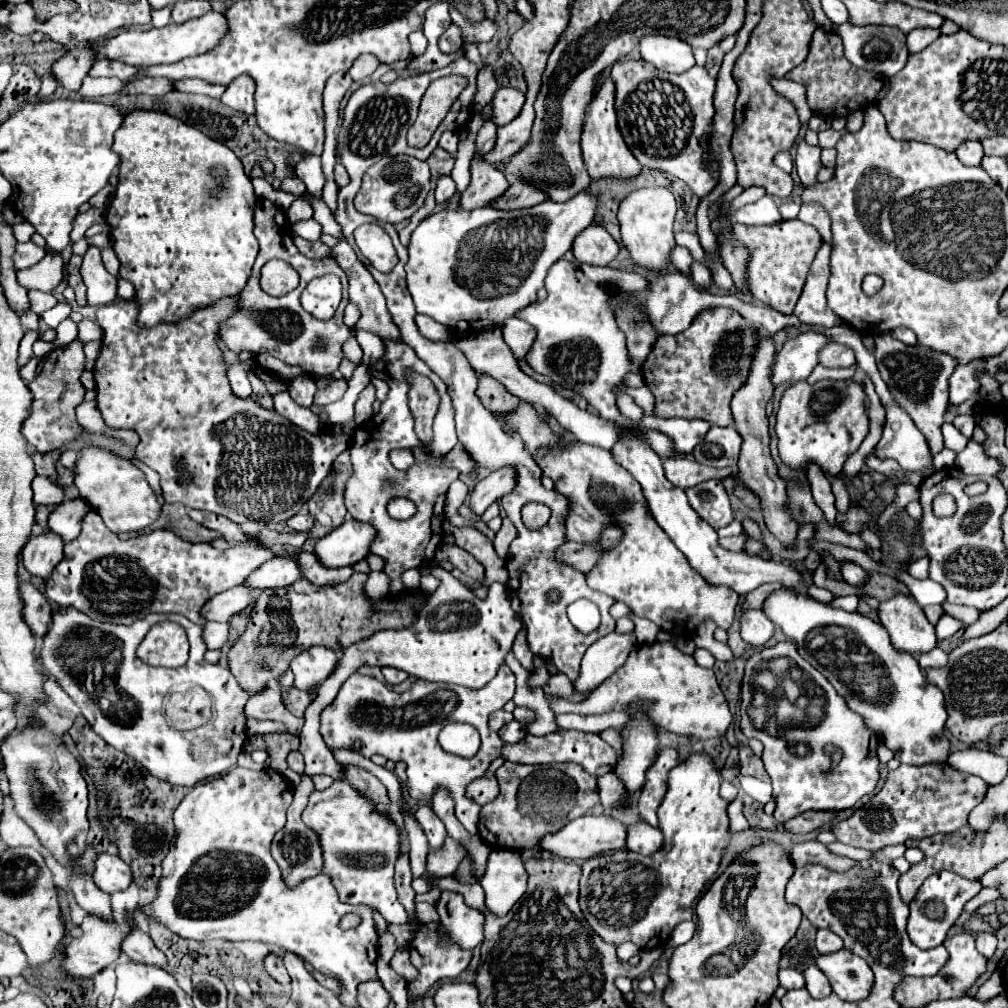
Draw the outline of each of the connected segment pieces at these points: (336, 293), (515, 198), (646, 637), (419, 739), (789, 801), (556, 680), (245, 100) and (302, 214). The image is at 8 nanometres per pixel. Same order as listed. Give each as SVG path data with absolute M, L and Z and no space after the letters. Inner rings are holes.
M324 275L312 280L302 292L302 306L306 312L314 314L318 320L328 320L334 316L342 300L342 285L336 275Z
M514 182L506 190L506 194L492 204L494 208L500 208L500 210L514 210L514 208L532 208L546 200L548 200L548 194L544 194L542 190L536 190L536 186L532 186L530 182Z
M630 614L630 620L636 624L634 628L634 634L638 638L640 644L652 644L656 640L656 634L658 634L658 626L646 618L638 618L636 614Z
M504 664L496 678L490 680L480 690L470 690L464 686L452 686L442 682L426 682L418 680L408 692L394 692L388 690L386 684L378 682L372 676L352 674L342 686L338 696L330 706L326 706L320 714L320 734L330 750L352 750L358 742L358 752L366 758L380 754L392 762L404 762L406 764L406 792L416 802L428 802L432 800L436 788L448 790L448 794L454 800L456 818L464 824L464 828L474 836L478 834L478 818L480 818L480 806L474 804L464 796L464 788L484 776L490 762L500 756L502 740L496 732L488 728L488 716L496 710L500 710L508 700L514 696L514 674ZM448 722L466 722L476 726L476 730L482 736L482 746L476 756L462 758L456 754L450 754L442 750L438 744L438 734Z
M780 642L776 646L757 650L746 663L744 672L745 678L741 685L742 724L740 728L746 734L746 738L758 738L764 744L762 762L766 766L768 776L772 778L774 802L776 802L776 810L774 810L776 822L782 824L784 820L790 820L806 810L846 810L846 808L852 808L860 798L874 792L878 778L880 778L880 772L878 772L880 762L872 750L872 742L874 742L872 730L864 726L864 718L860 718L860 714L848 708L844 698L836 694L832 684L798 654L794 642ZM780 654L794 660L798 668L819 684L823 690L826 690L826 698L828 698L828 706L824 710L824 722L820 722L820 726L788 728L781 737L764 734L764 730L756 730L756 726L752 726L752 718L748 718L748 708L753 698L750 677L761 662L780 658ZM789 742L806 744L808 754L806 756L792 754L788 748ZM828 744L842 750L842 760L834 768L832 768L832 758L824 752Z
M556 672L556 674L550 674L550 678L548 678L548 686L544 686L544 692L546 694L560 694L560 696L566 696L570 702L580 702L582 698L586 698L584 694L574 694L572 690L572 686L570 686L572 682L562 674L562 672Z
M242 74L238 78L234 78L226 92L222 94L222 102L234 110L240 110L244 114L254 114L256 108L254 108L254 82L248 74Z
M296 200L292 206L290 206L290 210L286 212L288 214L288 220L294 224L294 222L300 222L300 220L308 220L308 218L312 218L312 206L310 206L310 202L306 202L306 200Z

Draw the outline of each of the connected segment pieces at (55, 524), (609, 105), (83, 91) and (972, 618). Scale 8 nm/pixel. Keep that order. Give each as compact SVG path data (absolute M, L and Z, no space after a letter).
M80 496L74 500L64 500L50 512L48 526L56 534L60 534L64 542L70 542L80 534L80 524L88 510L92 510L92 506L84 502Z
M610 78L604 80L596 98L588 104L584 132L582 132L582 154L592 180L604 180L604 178L630 180L642 172L642 166L636 162L636 158L632 156L632 152L628 150L628 146L620 136L616 124L616 112L614 112L614 82Z
M86 76L80 88L80 96L86 98L96 98L96 96L106 96L120 92L128 82L118 82L118 78L90 78Z
M942 602L942 608L944 608L944 614L960 620L962 626L968 626L968 624L976 622L976 618L980 616L980 612L976 608L970 608L970 606L954 606L950 602Z

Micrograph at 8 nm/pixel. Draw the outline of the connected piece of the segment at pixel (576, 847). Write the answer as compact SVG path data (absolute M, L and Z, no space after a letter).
M580 816L576 820L572 820L570 824L566 824L562 830L554 832L554 834L548 834L540 840L540 848L542 850L548 850L556 856L562 856L562 858L572 858L572 860L588 860L592 856L598 856L598 854L604 854L604 852L616 852L616 850L626 850L626 826L612 818L612 816Z

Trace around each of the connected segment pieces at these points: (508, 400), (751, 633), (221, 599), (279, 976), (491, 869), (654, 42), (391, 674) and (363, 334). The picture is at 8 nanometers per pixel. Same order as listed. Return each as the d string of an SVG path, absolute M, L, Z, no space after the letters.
M486 374L478 376L478 398L484 402L484 406L490 412L498 412L498 414L514 412L520 404L520 400L514 394L510 394L500 382L496 382Z
M762 610L742 612L740 628L742 628L742 638L756 648L762 648L774 636L774 624L766 618Z
M234 586L234 588L228 588L226 592L220 592L216 594L216 598L212 598L202 614L206 616L206 620L216 620L216 622L228 622L234 614L242 612L244 608L252 606L256 602L256 596L254 596L254 588L250 586Z
M268 956L268 958L264 960L264 964L266 964L266 970L268 970L268 974L270 974L272 978L276 978L280 984L290 984L290 976L288 976L288 972L286 972L286 968L284 968L282 958L278 958L278 956Z
M494 848L490 852L484 876L486 878L480 880L480 886L486 892L486 904L490 912L506 914L526 892L528 872L524 870L522 856L516 850Z
M644 36L640 40L640 54L646 62L654 64L660 70L682 74L690 70L694 62L692 48L678 38L668 36Z
M382 668L382 674L386 678L386 682L392 686L392 684L400 684L408 678L408 674L404 674L402 670L396 670L396 668Z
M356 330L356 340L360 342L364 350L364 364L374 366L384 356L384 344L376 334L370 334L366 330Z

